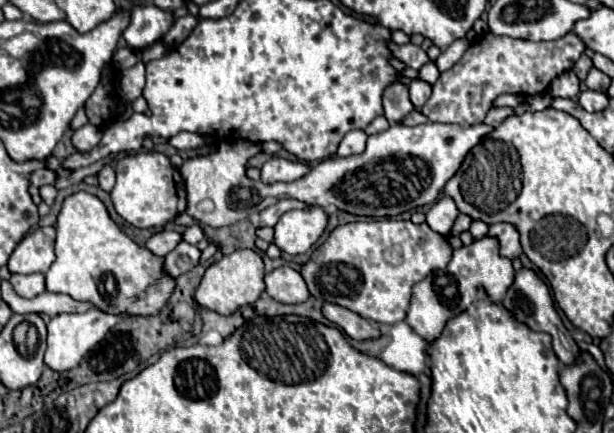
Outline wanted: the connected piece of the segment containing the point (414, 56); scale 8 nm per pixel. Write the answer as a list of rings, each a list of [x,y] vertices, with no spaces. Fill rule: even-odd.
[[[387,42],[387,46],[389,46],[391,54],[393,54],[397,60],[401,60],[405,66],[409,66],[409,68],[419,70],[425,62],[429,62],[425,50],[423,50],[421,46],[411,44],[411,42],[409,42],[409,44],[403,44],[403,46],[399,46],[399,44],[395,44],[395,42]]]

